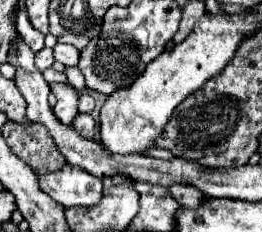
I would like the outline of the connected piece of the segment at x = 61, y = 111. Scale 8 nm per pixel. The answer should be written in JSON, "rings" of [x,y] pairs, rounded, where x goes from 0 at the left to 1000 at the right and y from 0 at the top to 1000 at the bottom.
{"rings":[[[252,353],[252,362],[191,362],[206,414],[221,422],[214,457],[198,466],[206,500],[252,534],[252,543],[275,543],[275,517],[282,500],[298,491],[298,397]]]}

